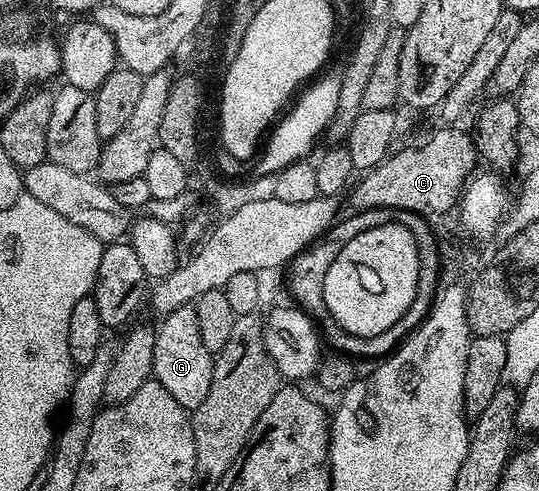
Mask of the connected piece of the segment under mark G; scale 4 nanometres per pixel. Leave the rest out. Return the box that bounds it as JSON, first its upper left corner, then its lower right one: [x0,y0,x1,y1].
[151,306,215,409]

